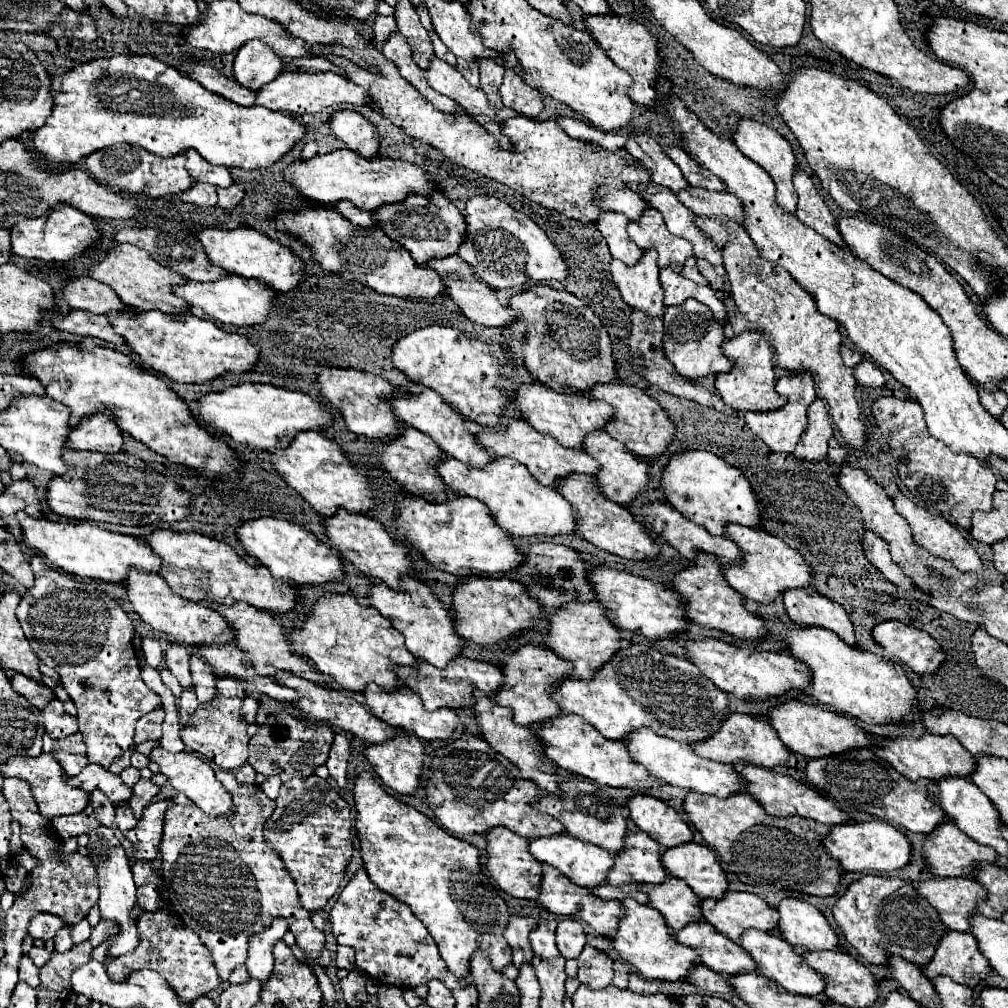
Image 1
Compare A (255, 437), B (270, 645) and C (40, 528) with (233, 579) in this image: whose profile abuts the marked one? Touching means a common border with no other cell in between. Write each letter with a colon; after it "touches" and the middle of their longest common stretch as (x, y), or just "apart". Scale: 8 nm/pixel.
A: apart
B: touches (239, 600)
C: touches (153, 552)

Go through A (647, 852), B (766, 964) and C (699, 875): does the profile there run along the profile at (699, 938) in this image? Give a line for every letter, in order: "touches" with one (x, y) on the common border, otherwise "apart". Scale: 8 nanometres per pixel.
A: apart
B: touches (748, 953)
C: apart

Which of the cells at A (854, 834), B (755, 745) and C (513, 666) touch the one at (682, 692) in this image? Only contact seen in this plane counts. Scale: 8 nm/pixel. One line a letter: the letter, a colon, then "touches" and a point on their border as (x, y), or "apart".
A: apart
B: touches (711, 734)
C: touches (552, 688)

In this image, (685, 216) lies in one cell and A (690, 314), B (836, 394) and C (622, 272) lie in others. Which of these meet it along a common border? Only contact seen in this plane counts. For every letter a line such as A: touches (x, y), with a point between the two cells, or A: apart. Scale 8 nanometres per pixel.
A: apart
B: touches (712, 241)
C: apart

